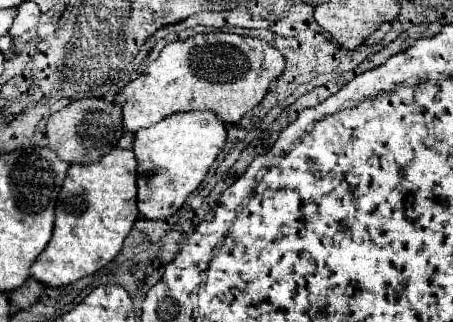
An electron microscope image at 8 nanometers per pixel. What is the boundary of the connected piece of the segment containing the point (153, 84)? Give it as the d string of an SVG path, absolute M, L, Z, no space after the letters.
M228 32L196 34L182 42L166 44L160 56L148 68L124 86L114 104L122 108L122 124L126 134L158 124L174 112L210 110L222 122L236 124L246 108L254 108L262 98L258 90L268 90L282 74L284 56L260 38L246 38Z

